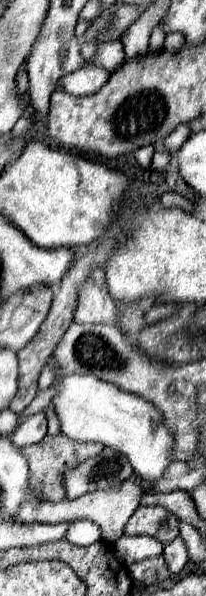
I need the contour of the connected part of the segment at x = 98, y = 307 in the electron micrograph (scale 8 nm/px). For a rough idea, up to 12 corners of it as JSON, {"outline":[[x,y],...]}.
{"outline":[[84,280],[74,306],[76,322],[114,322],[106,288]]}

